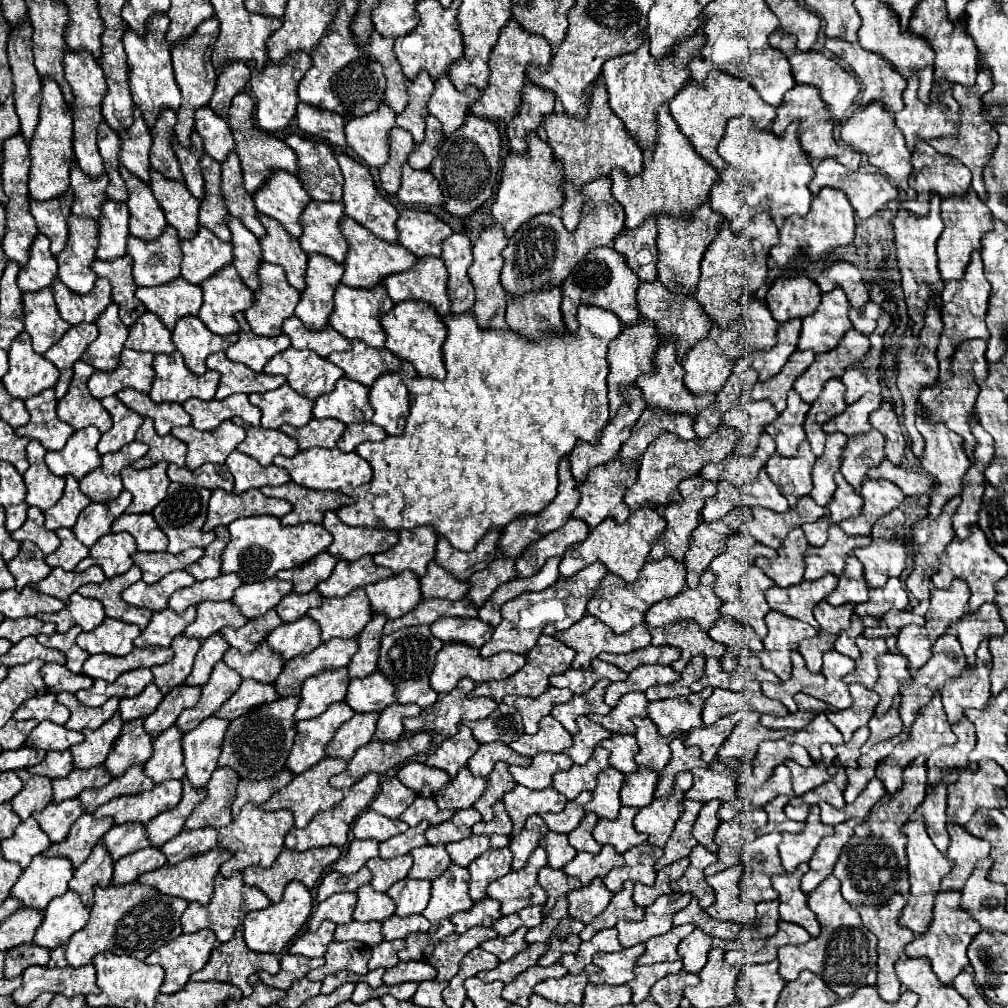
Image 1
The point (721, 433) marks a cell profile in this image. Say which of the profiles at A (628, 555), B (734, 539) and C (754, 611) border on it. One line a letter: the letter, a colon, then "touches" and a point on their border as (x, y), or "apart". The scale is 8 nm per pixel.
A: touches (649, 503)
B: apart
C: apart

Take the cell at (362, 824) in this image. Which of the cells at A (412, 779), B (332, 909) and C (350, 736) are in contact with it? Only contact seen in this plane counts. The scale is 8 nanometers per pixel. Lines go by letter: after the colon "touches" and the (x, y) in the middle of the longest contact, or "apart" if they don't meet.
A: apart
B: apart
C: apart

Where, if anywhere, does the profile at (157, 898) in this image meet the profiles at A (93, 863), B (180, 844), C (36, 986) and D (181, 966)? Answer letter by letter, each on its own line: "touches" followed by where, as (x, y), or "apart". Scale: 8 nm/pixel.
A: touches (93, 891)
B: apart
C: touches (78, 966)
D: touches (163, 944)

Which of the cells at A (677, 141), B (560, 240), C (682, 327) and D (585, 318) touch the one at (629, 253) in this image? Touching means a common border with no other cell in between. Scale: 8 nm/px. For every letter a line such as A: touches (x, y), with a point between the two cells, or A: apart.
A: touches (639, 224)
B: touches (616, 235)
C: touches (648, 280)
D: apart

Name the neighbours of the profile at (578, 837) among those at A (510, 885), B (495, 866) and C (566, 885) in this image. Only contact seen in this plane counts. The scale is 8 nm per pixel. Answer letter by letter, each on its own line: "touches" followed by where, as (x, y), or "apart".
A: apart
B: apart
C: apart

